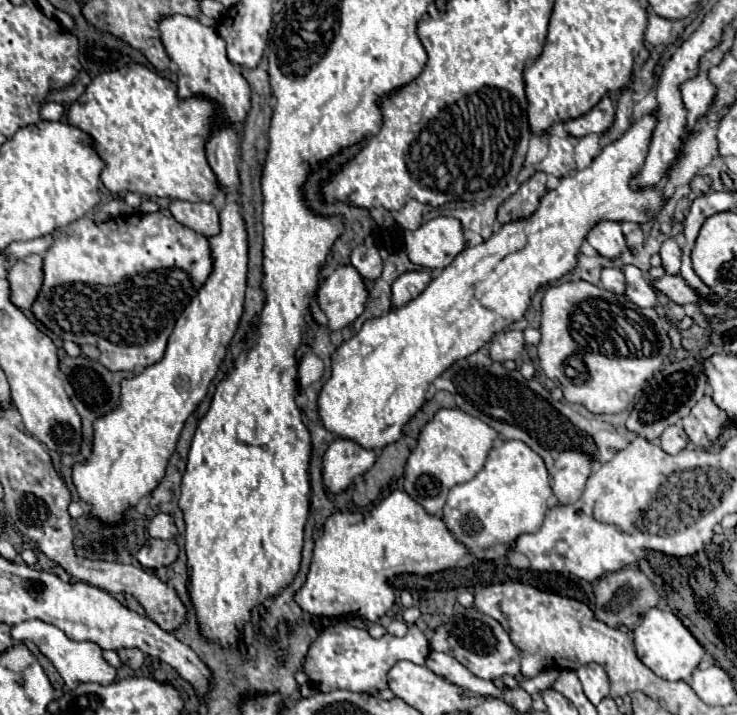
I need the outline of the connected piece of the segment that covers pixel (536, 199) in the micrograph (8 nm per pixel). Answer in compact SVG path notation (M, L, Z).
M537 172L509 200L505 200L497 212L499 224L509 224L521 218L529 218L537 210L545 194L545 180L547 180L547 174Z

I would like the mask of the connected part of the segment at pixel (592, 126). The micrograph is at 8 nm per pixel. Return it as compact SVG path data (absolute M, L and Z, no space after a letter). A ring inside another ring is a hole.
M605 96L591 112L587 112L581 118L565 122L563 126L565 126L567 134L571 134L575 138L583 138L587 134L605 134L611 128L613 120L615 120L615 108L613 108L611 98Z

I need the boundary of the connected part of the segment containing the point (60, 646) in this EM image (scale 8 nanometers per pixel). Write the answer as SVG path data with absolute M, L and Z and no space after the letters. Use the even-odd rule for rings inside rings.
M37 618L21 622L21 624L11 628L11 638L17 640L17 642L31 640L41 650L41 654L45 658L49 658L53 662L53 666L59 670L61 678L65 680L67 690L73 690L81 682L97 682L97 684L103 684L103 686L115 682L115 668L105 662L105 658L101 654L103 650L95 642L75 642L75 640L67 638L63 630L59 630L57 626L53 626L49 622L43 622L43 620L37 620Z

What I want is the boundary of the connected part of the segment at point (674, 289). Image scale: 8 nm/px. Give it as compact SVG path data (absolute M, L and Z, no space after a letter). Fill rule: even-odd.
M663 276L663 278L657 278L657 280L649 280L655 290L659 292L665 292L667 298L675 304L697 304L699 306L699 298L695 298L695 292L681 280L681 276Z

